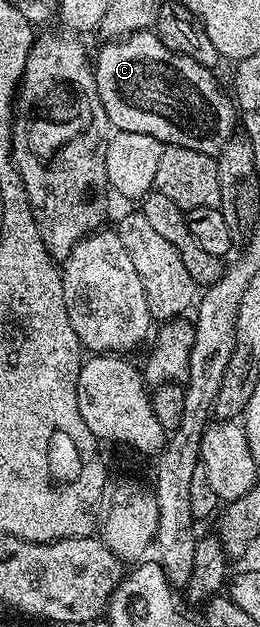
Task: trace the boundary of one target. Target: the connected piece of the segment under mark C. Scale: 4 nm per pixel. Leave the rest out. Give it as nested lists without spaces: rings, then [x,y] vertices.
[[[152,29],[136,30],[124,38],[106,41],[104,45],[97,58],[95,54],[93,75],[103,112],[107,112],[110,127],[114,131],[143,133],[153,136],[165,146],[191,148],[195,152],[214,156],[220,154],[221,149],[235,137],[233,125],[238,125],[239,114],[234,99],[226,91],[226,95],[221,91],[220,84],[213,79],[214,71],[210,67],[200,66],[187,56],[171,52],[158,40]]]

